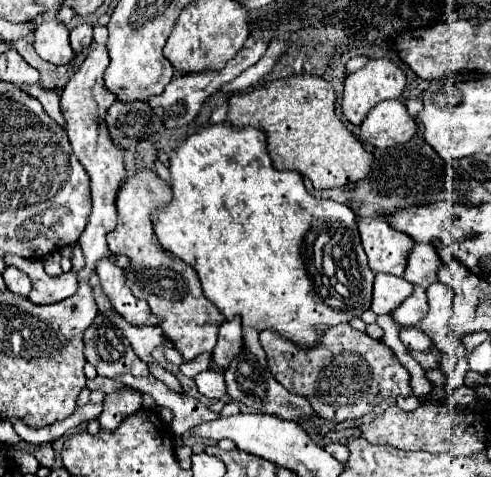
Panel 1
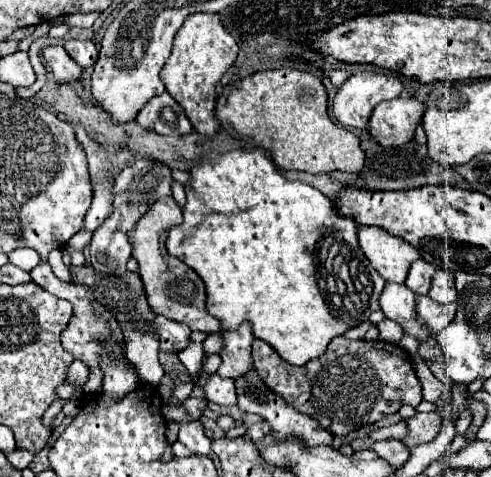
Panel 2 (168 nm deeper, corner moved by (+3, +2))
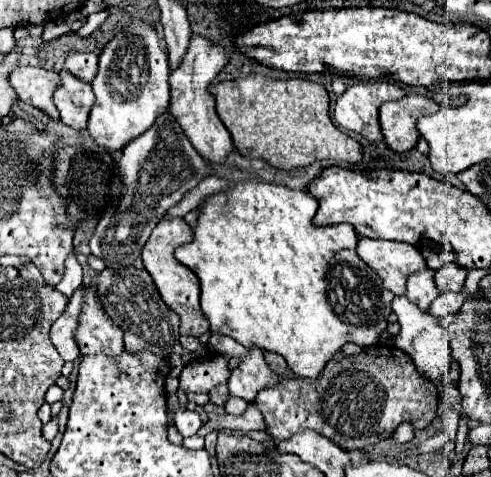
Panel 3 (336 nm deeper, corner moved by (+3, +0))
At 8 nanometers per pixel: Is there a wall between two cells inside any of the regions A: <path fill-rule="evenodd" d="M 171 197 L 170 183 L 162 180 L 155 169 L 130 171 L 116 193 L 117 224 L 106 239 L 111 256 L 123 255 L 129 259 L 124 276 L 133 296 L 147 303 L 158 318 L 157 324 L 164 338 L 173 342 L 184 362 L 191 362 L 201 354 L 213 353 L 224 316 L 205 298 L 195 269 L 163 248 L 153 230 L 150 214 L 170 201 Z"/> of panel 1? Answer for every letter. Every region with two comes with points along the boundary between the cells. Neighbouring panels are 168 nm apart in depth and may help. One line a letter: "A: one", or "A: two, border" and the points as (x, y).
A: one

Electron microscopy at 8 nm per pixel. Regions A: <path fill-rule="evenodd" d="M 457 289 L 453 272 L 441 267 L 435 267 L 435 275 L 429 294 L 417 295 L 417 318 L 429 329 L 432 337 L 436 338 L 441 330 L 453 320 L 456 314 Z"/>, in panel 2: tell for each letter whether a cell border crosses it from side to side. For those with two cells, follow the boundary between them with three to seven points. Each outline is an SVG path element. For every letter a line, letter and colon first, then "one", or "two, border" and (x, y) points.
A: two, border (427, 296), (440, 304), (454, 303)

